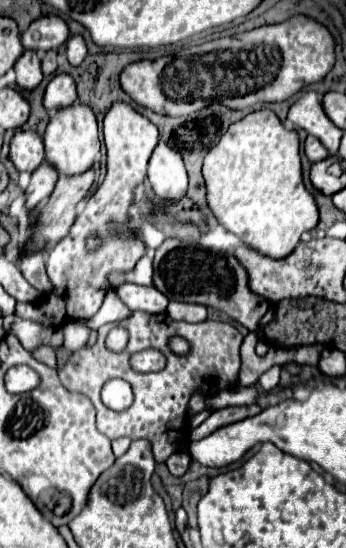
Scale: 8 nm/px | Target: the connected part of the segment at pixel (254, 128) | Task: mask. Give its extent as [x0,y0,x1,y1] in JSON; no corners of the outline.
[202,108,320,256]

